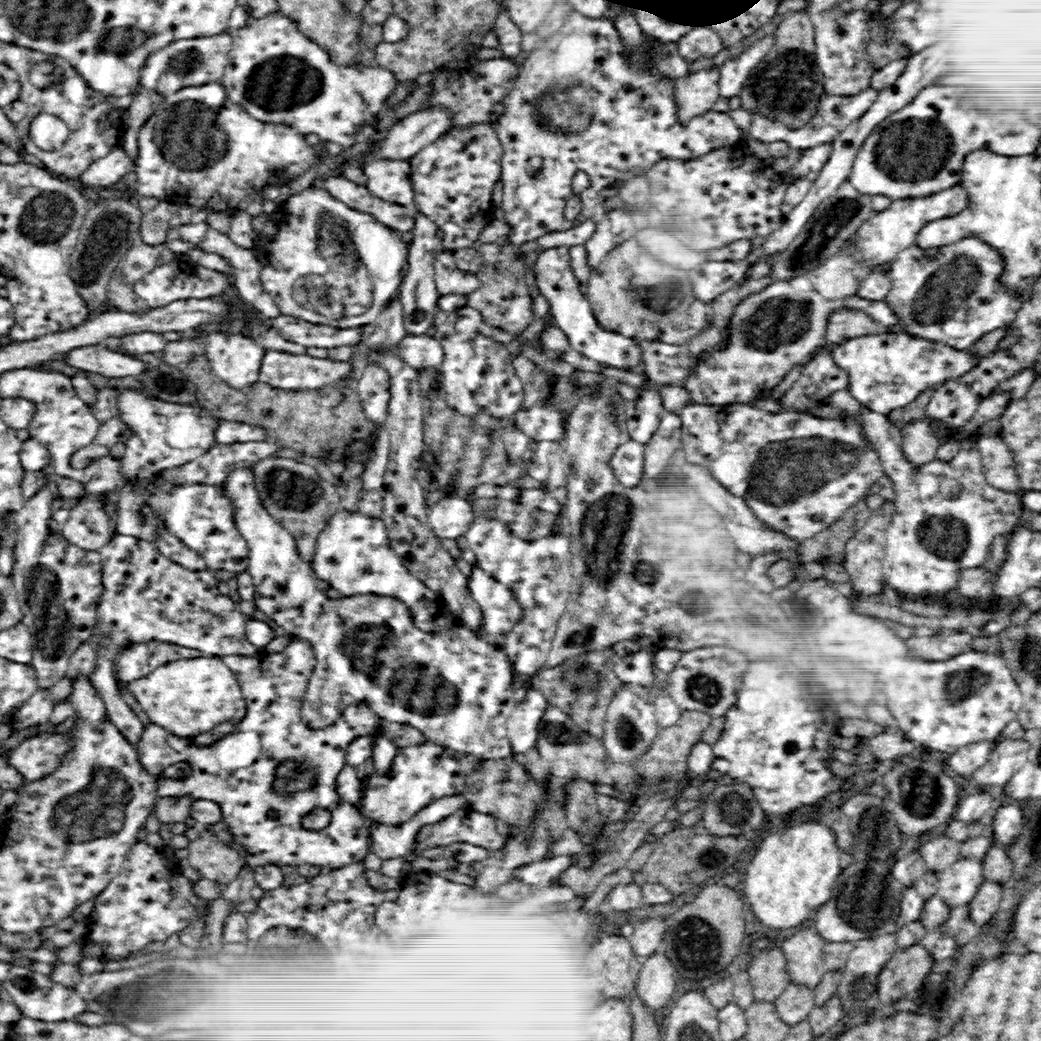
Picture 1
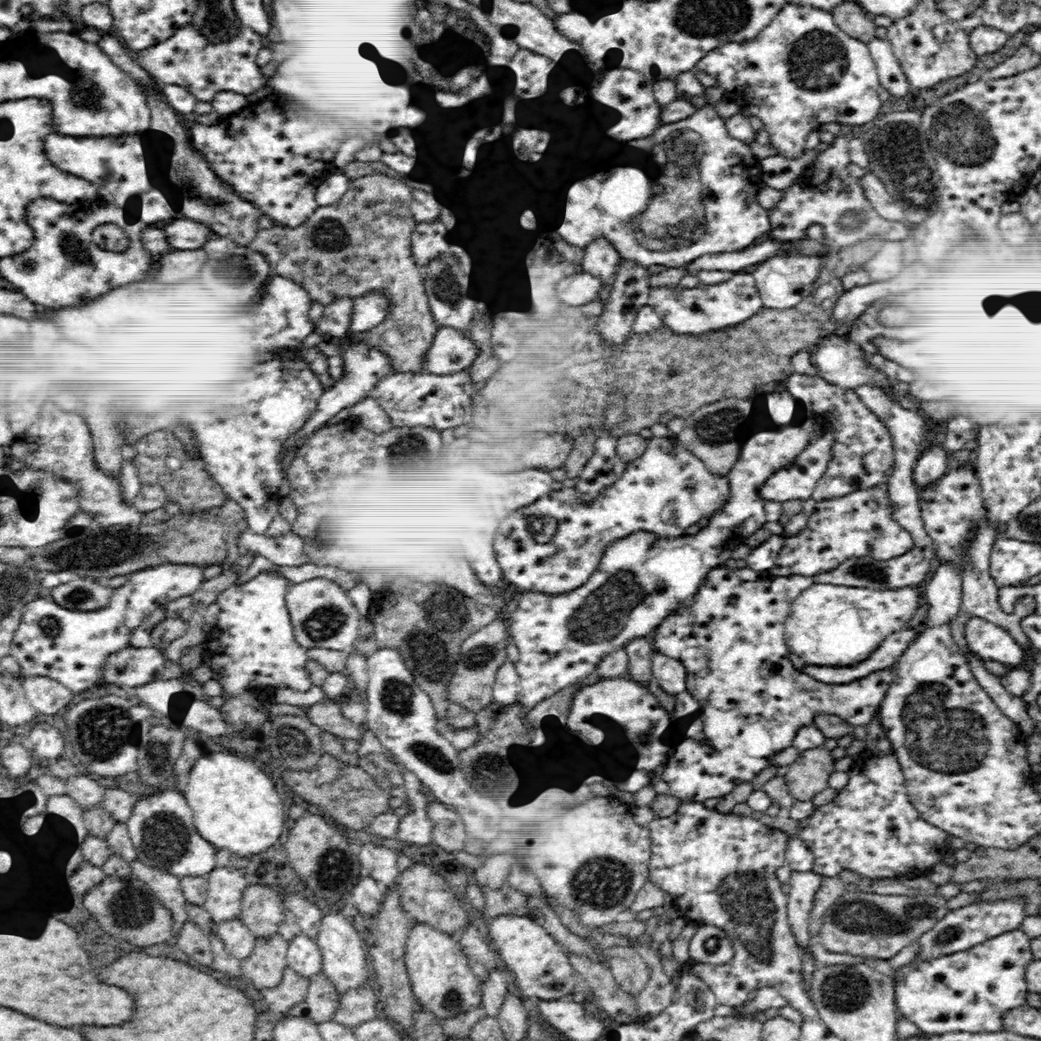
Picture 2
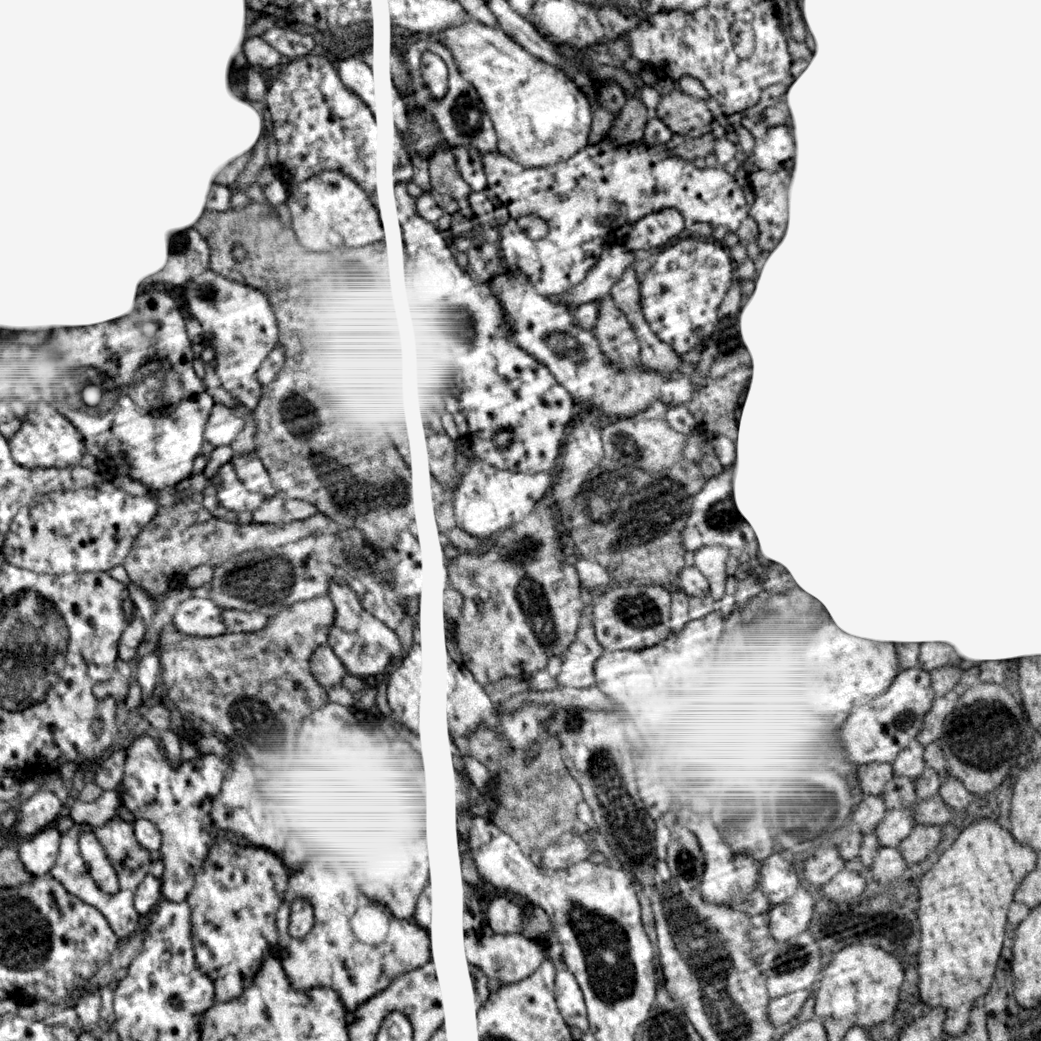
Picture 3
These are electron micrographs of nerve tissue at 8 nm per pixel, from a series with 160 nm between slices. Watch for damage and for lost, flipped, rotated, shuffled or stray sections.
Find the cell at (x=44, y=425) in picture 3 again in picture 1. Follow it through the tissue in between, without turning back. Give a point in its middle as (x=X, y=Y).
(x=391, y=181)

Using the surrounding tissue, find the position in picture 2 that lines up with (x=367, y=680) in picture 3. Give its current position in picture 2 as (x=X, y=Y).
(x=329, y=357)

